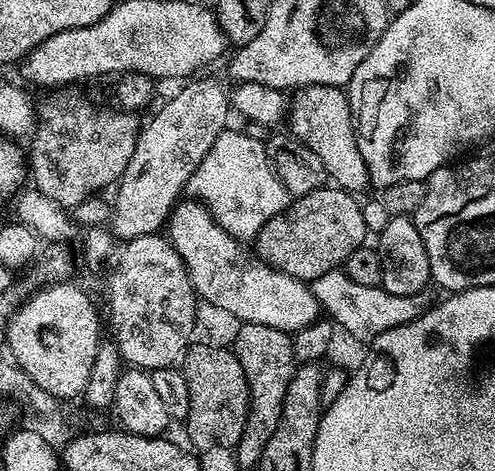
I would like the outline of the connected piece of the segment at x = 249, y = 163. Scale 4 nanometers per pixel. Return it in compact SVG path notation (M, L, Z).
M225 128L214 140L210 152L206 152L202 164L198 164L198 168L190 176L186 190L193 199L198 200L210 212L212 221L223 228L230 237L237 240L245 240L244 238L252 240L275 214L282 213L290 205L290 196L268 163L264 142L261 139L251 138L240 130L232 129Z

